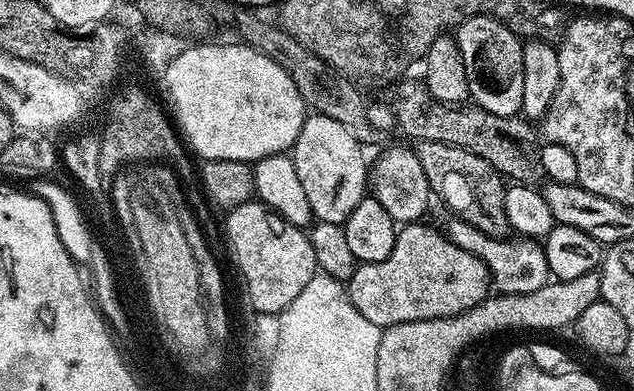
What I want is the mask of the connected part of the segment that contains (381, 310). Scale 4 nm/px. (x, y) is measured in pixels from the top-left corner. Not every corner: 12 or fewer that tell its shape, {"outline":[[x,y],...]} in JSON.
{"outline":[[425,223],[357,264],[348,298],[387,327],[453,317],[488,269]]}

